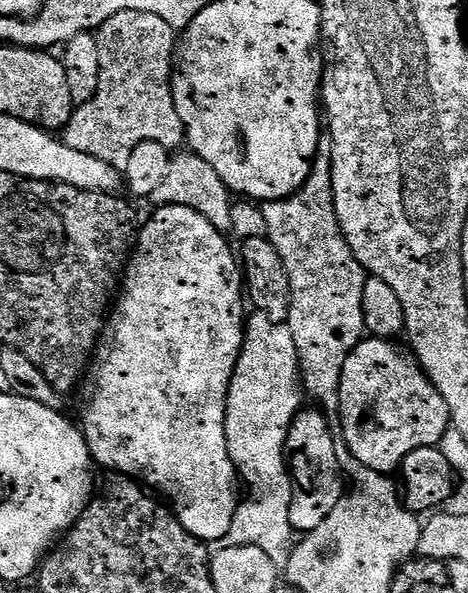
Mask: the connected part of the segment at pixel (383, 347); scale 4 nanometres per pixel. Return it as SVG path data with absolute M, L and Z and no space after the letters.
M367 336L357 344L357 348L349 352L345 368L341 368L337 415L338 421L343 421L342 445L346 446L352 459L365 468L388 476L394 475L394 470L396 473L402 467L409 452L438 447L451 424L445 400L441 400L433 384L427 381L414 357L406 353L403 355L394 345L396 345L394 341Z

